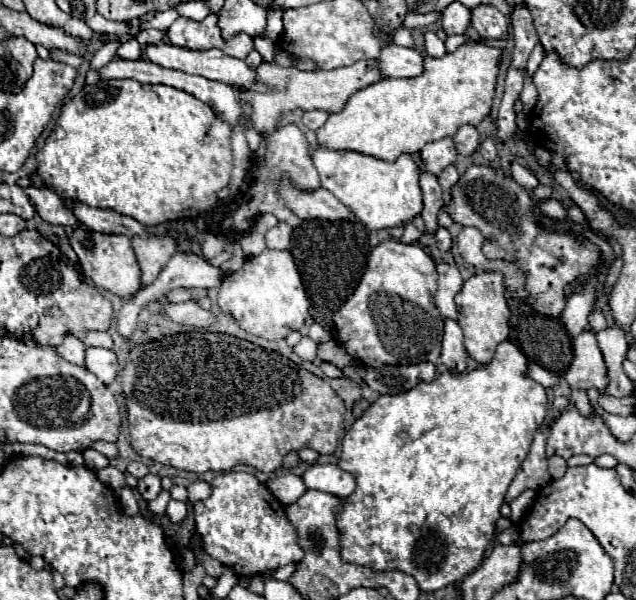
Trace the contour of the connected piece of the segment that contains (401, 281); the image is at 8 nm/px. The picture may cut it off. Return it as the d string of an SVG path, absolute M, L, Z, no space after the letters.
M387 239L379 243L367 261L367 269L353 291L353 295L333 313L333 323L337 339L343 349L365 367L385 367L385 365L413 365L431 361L437 363L441 355L443 337L443 317L439 315L433 293L437 291L437 271L433 259L419 247L407 245L397 239Z

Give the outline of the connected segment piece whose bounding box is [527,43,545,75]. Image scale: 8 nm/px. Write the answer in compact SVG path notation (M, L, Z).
M537 43L537 45L535 45L535 49L533 49L533 51L531 51L531 55L529 55L529 61L527 61L527 73L529 73L529 75L533 75L533 73L537 71L539 63L543 61L543 57L545 57L545 51L543 51L541 43Z

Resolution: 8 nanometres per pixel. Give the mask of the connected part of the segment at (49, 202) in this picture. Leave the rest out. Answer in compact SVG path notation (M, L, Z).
M25 187L23 189L25 195L29 195L35 211L39 213L39 217L47 223L53 225L75 225L77 219L73 215L73 211L65 205L65 201L51 189L47 187Z

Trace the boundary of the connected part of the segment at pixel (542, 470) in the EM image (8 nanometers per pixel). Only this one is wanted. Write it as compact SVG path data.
M541 425L539 431L533 437L533 445L531 445L531 451L529 451L527 459L523 461L519 473L515 475L511 487L509 487L507 495L505 495L507 503L513 501L525 489L539 491L541 487L545 487L551 481L551 475L547 471L547 457L545 457L547 437L549 437L549 427Z

